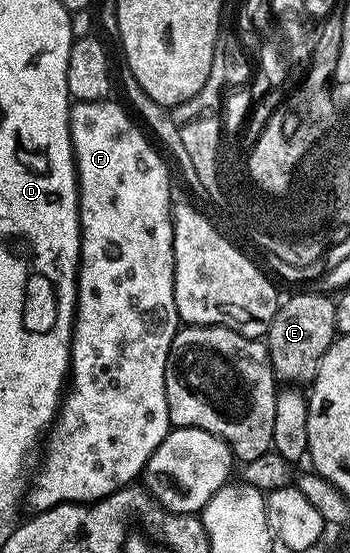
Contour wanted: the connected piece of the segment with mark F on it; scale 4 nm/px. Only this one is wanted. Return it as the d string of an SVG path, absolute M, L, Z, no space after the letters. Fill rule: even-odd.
M115 99L101 101L75 101L69 115L69 131L75 152L75 175L79 178L79 226L81 227L81 247L79 248L79 278L77 279L77 299L75 300L75 326L71 336L71 371L69 388L59 406L59 414L55 422L45 434L45 444L42 446L43 462L39 470L29 481L25 493L26 504L32 505L32 510L48 509L74 501L99 501L108 497L118 489L126 489L131 481L140 476L147 465L149 455L161 447L161 439L171 432L173 426L169 419L169 403L165 399L165 367L169 359L169 347L175 334L181 328L177 303L173 295L175 282L175 260L173 259L173 223L171 222L171 177L167 174L167 165L163 162L164 154L154 144L147 142L148 134L142 128L131 122L132 114L126 108L115 102Z

